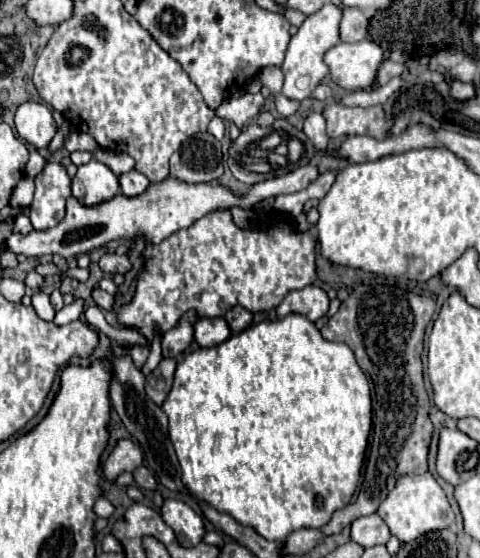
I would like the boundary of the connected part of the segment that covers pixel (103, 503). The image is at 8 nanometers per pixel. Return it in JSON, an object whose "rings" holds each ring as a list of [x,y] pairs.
{"rings":[[[100,497],[100,499],[96,501],[94,509],[96,509],[96,515],[98,515],[98,517],[110,517],[110,515],[116,511],[116,507],[114,507],[106,497]]]}

